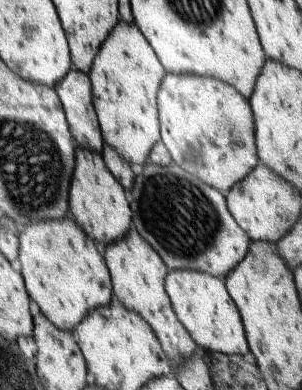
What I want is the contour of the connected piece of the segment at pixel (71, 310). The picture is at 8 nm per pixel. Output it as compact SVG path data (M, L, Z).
M67 213L61 219L37 219L29 221L19 235L18 255L30 299L39 305L43 315L61 332L73 333L74 327L91 311L101 305L108 305L113 295L112 279L102 249L93 241Z

